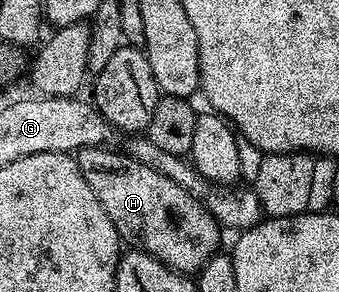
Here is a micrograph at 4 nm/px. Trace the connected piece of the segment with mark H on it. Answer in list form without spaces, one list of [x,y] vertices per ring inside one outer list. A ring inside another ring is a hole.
[[[110,147],[79,149],[76,160],[123,242],[141,246],[160,263],[187,275],[197,274],[207,259],[219,252],[218,240],[224,233],[217,219],[180,183],[172,183],[168,175],[152,171],[152,167],[134,161],[125,152],[113,153]]]

